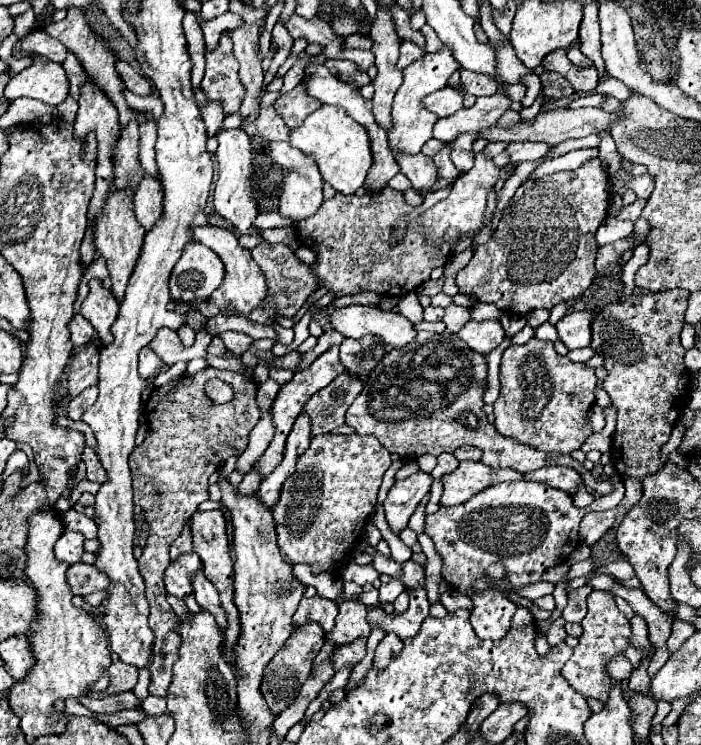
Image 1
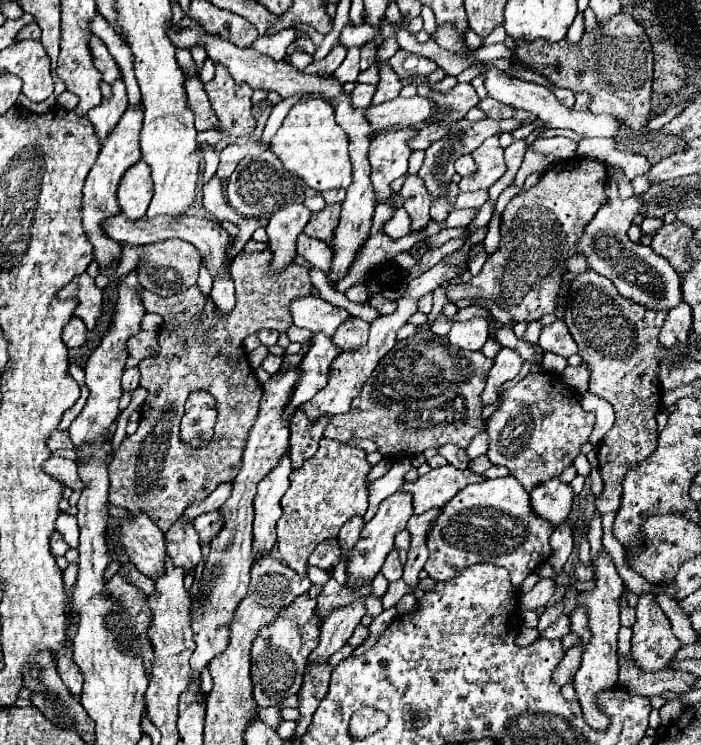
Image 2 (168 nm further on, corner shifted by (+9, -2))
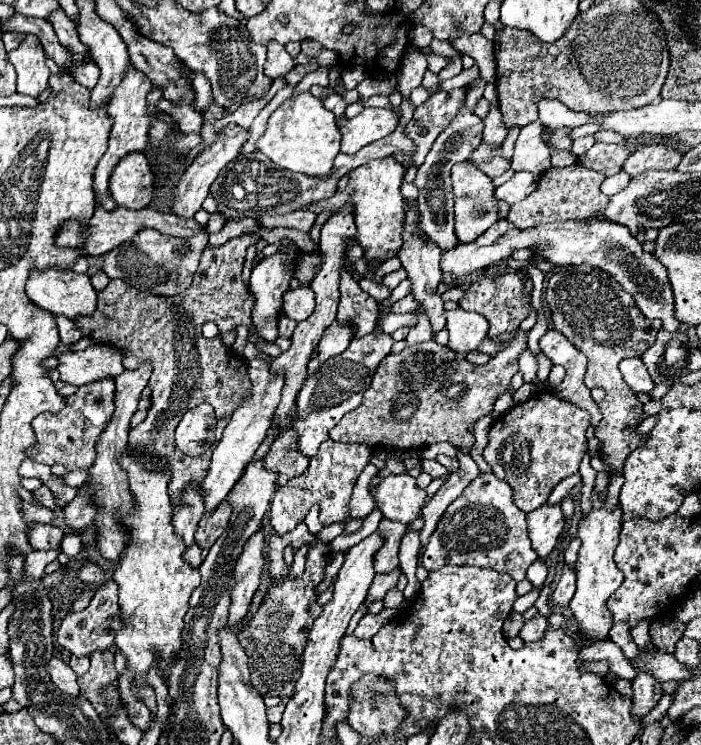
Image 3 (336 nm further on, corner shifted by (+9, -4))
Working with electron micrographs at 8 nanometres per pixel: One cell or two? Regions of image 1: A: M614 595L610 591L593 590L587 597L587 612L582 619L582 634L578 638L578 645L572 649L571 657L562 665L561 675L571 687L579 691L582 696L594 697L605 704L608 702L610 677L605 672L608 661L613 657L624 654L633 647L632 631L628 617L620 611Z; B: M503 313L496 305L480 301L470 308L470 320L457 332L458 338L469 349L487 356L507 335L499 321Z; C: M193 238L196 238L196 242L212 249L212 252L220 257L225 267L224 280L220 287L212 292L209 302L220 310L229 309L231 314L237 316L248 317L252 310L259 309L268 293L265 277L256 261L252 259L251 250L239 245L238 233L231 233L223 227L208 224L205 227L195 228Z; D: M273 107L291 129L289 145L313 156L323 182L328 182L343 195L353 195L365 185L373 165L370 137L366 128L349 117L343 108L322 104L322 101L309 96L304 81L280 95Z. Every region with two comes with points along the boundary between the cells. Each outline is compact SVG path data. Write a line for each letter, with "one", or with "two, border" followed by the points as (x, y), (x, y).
A: one
B: two, border (470, 319), (473, 318), (480, 322), (488, 319), (498, 320)
C: one
D: two, border (323, 104), (313, 110), (299, 125), (295, 125), (291, 129)

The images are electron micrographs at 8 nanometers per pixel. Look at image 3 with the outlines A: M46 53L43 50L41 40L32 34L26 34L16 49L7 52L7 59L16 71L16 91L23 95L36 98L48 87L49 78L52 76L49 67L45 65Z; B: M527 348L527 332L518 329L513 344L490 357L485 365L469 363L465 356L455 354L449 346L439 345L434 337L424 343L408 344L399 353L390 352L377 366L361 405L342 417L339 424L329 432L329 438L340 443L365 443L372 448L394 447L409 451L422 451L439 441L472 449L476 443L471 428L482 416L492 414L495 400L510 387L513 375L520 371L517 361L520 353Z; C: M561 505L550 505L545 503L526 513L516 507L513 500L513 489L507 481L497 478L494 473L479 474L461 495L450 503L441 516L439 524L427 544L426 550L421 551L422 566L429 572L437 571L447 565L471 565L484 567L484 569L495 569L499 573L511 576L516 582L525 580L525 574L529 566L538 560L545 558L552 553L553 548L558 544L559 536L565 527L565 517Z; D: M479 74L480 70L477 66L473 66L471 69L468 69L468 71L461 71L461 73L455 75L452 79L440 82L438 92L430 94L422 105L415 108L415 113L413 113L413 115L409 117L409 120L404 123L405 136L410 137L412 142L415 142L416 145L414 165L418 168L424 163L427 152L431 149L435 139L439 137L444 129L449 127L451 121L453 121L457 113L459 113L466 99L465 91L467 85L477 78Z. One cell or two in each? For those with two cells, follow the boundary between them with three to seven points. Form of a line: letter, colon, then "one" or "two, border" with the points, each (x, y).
A: one
B: one
C: two, border (526, 514), (525, 522), (528, 538), (538, 557)
D: two, border (465, 88), (456, 87), (448, 90), (438, 90)

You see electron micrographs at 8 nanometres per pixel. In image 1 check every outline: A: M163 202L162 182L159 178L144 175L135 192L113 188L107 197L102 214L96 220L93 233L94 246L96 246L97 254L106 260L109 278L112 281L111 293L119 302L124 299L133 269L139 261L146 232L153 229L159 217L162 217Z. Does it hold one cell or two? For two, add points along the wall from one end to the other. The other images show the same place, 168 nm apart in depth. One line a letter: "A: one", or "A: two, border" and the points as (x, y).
A: two, border (133, 192), (132, 205), (135, 219), (146, 231)

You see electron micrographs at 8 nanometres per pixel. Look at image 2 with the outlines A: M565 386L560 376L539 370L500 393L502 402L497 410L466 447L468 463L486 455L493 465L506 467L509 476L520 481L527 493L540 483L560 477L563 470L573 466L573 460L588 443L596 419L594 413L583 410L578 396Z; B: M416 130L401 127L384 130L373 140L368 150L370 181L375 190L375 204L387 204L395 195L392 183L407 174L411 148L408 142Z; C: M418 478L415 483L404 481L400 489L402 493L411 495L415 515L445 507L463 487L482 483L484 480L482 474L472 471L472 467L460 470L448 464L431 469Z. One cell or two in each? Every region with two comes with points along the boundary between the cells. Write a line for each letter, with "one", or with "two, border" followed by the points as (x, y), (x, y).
A: two, border (488, 419), (485, 424), (485, 430), (489, 438), (486, 454)
B: one
C: one

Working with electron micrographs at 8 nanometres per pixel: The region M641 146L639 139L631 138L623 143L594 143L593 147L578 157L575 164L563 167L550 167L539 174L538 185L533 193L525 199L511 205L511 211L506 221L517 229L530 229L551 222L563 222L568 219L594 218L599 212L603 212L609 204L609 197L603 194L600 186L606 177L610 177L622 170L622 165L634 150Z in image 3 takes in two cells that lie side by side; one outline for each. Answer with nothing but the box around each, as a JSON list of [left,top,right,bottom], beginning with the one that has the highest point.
[[578,138,641,177],[506,162,610,229]]

